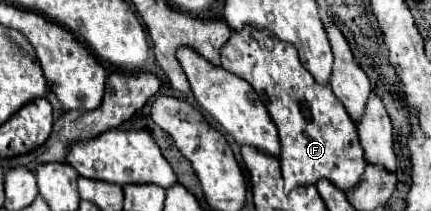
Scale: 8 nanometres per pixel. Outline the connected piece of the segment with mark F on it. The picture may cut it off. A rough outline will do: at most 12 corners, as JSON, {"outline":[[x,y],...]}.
{"outline":[[234,30],[222,68],[280,132],[284,190],[364,174],[330,84],[268,30]]}

